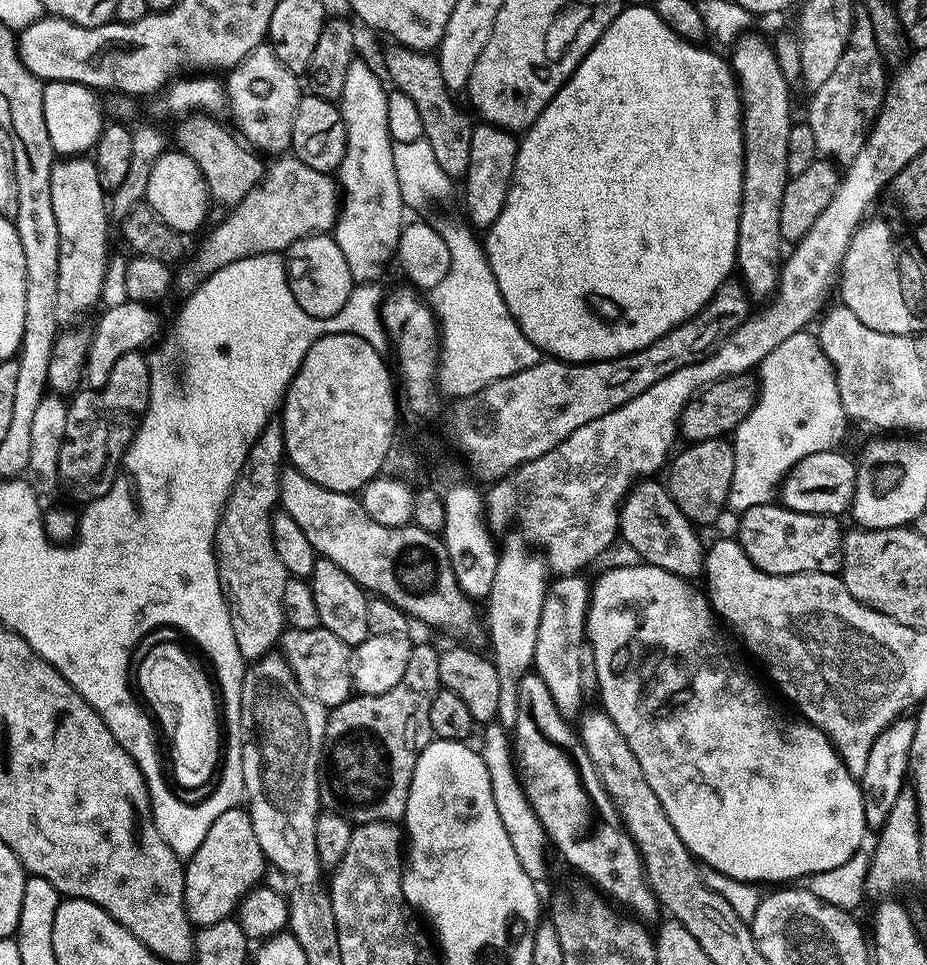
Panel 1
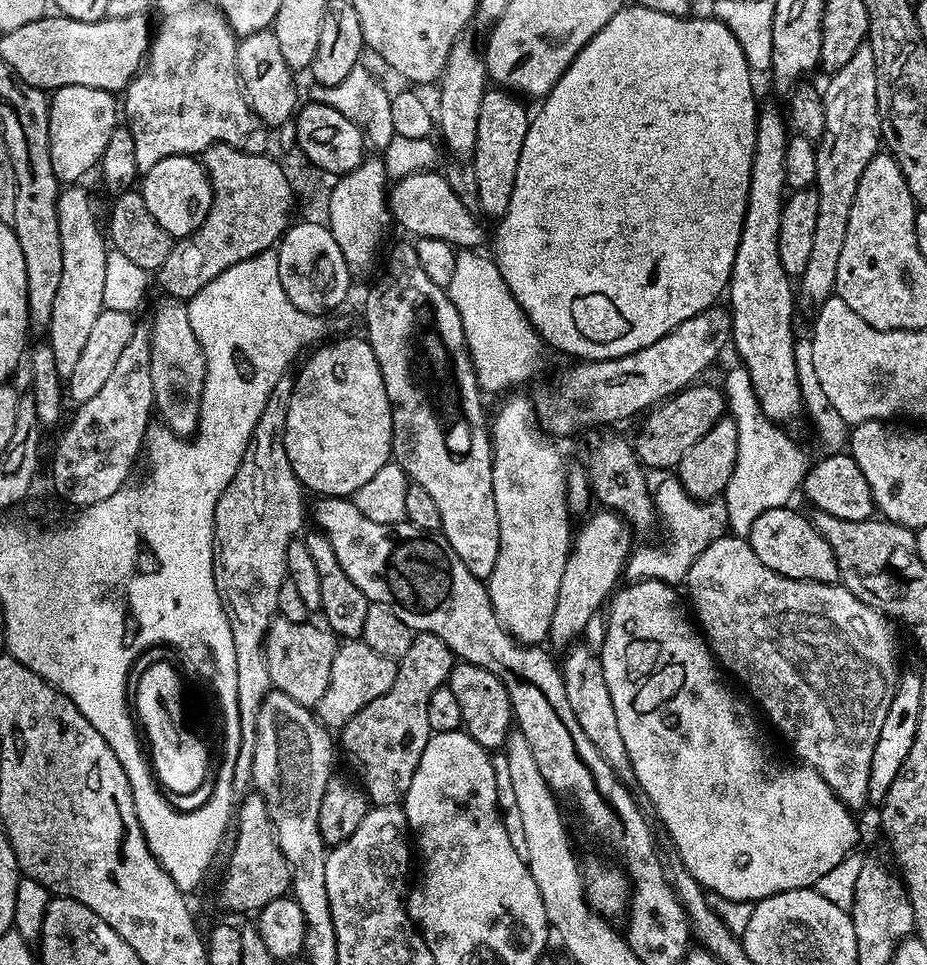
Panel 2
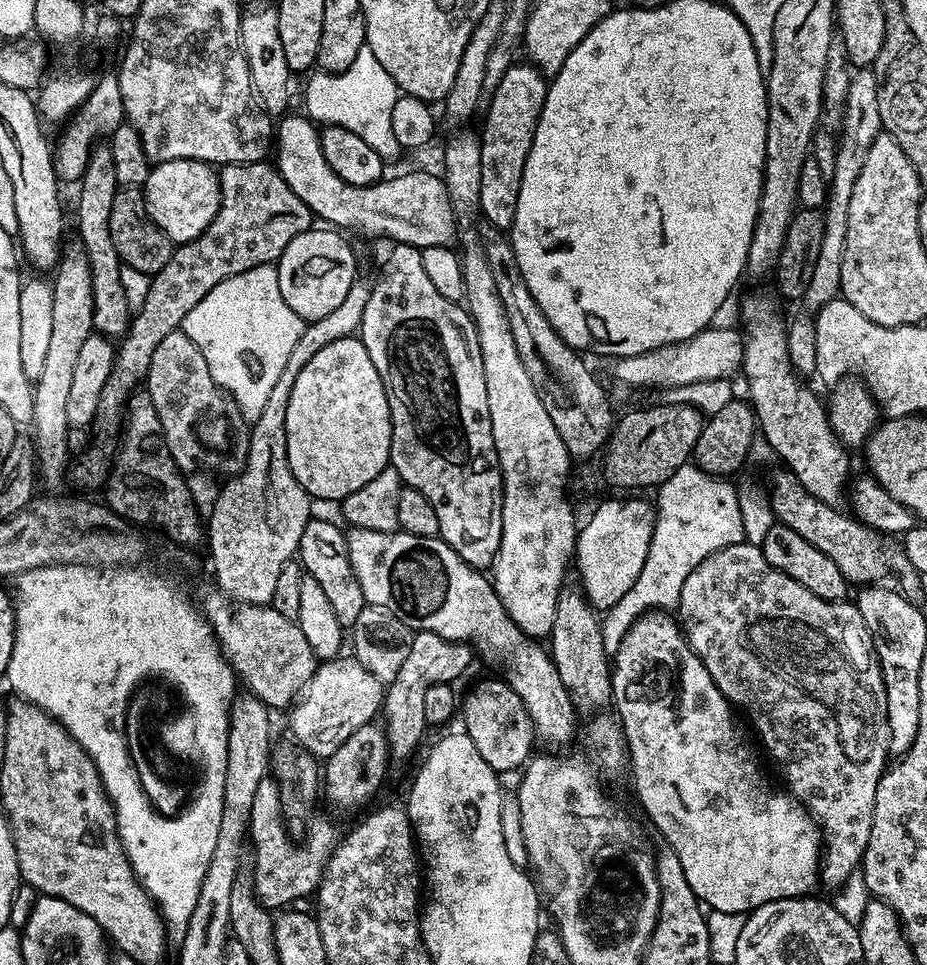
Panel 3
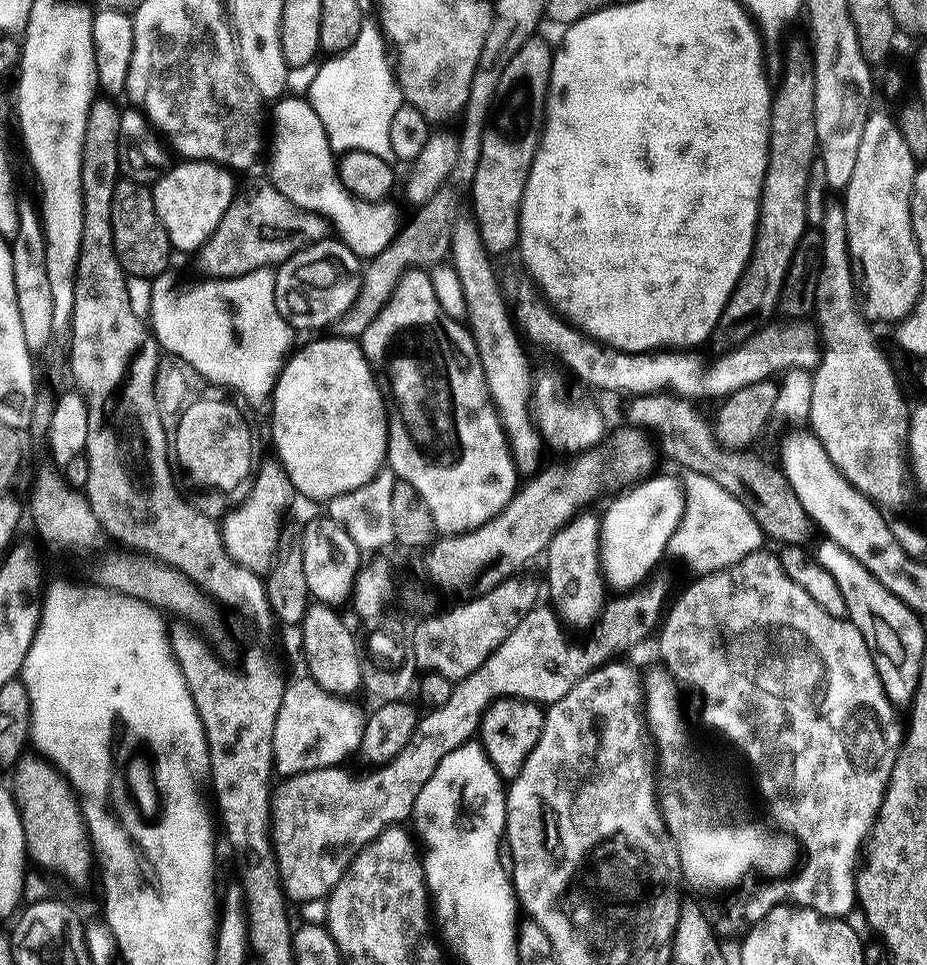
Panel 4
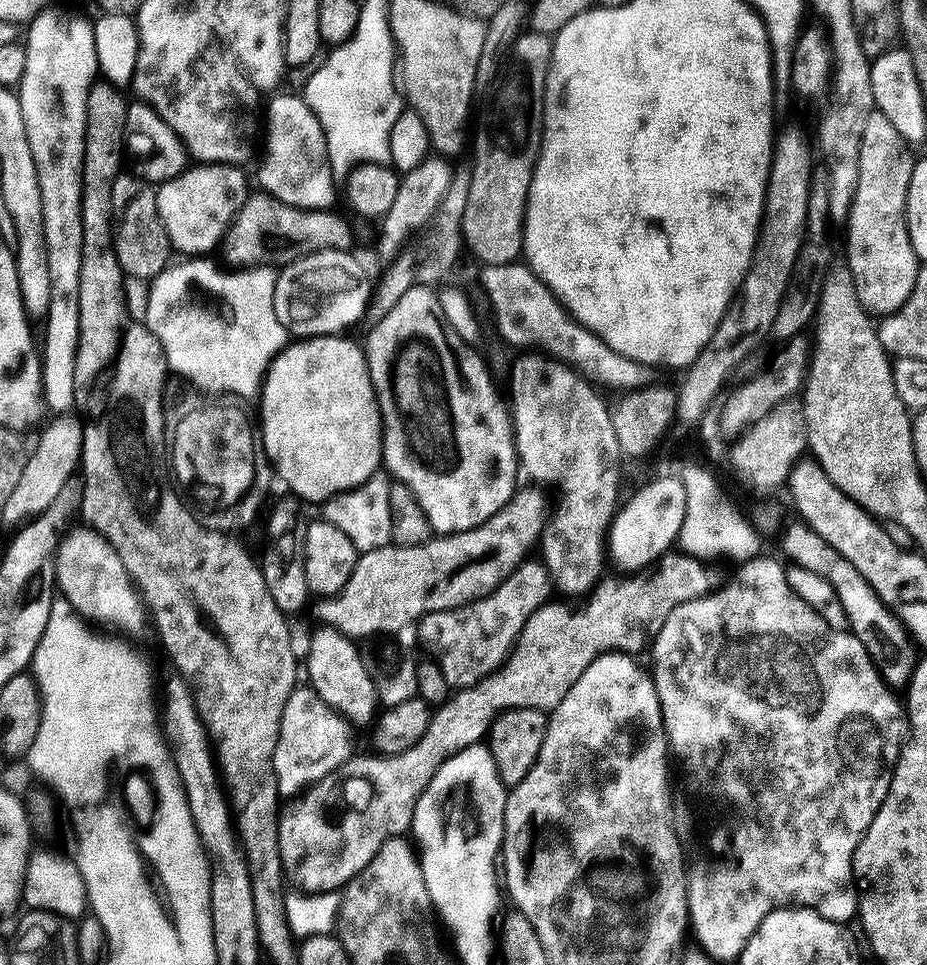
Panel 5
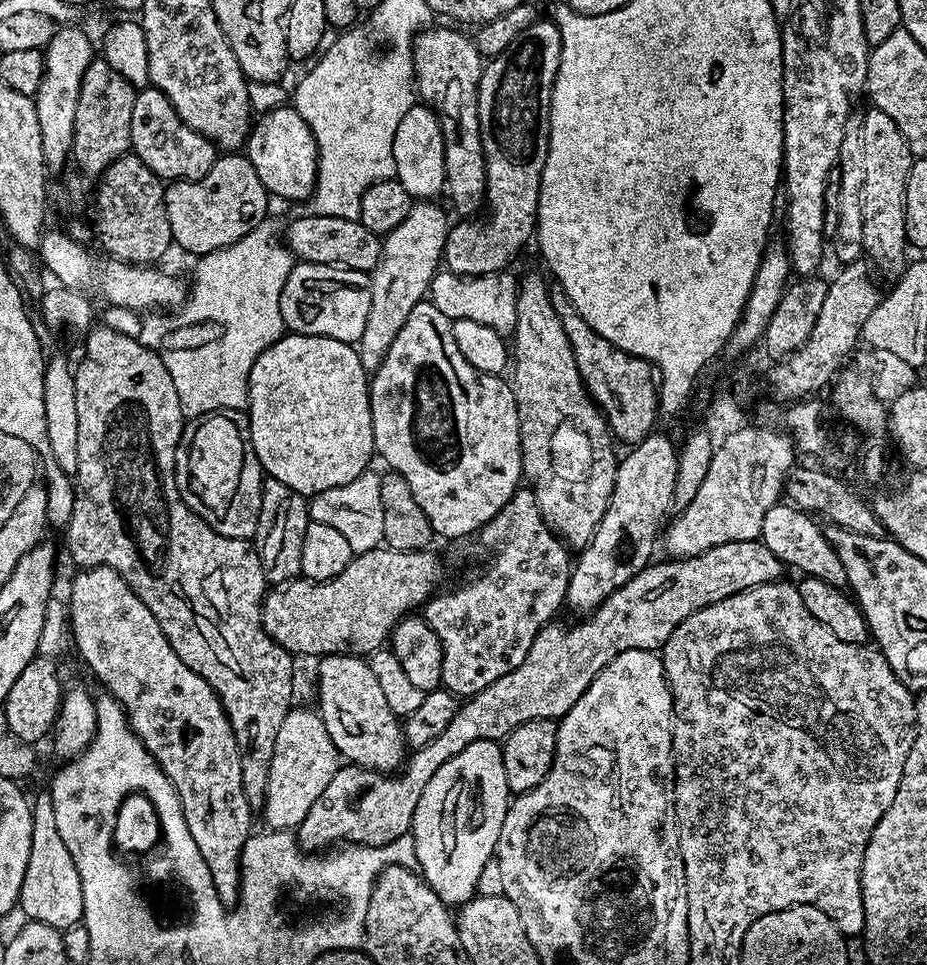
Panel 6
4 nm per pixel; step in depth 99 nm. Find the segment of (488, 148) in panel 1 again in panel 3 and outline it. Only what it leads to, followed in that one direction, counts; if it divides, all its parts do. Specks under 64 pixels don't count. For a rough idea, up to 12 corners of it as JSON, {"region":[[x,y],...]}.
{"region":[[513,63],[491,89],[479,215],[508,230],[549,81]]}

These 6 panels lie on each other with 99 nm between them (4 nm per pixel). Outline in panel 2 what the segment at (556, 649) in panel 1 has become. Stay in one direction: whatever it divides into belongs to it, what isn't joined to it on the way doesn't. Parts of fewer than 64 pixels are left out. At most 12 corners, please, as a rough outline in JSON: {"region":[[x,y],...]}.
{"region":[[600,510],[579,528],[547,639],[567,649],[613,595],[634,534]]}

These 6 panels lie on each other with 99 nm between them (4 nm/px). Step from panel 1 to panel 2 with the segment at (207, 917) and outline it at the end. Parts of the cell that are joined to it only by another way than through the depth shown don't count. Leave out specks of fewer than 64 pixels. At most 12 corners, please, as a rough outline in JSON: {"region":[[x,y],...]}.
{"region":[[252,790],[234,816],[236,841],[220,904],[255,914],[292,886],[292,868]]}

